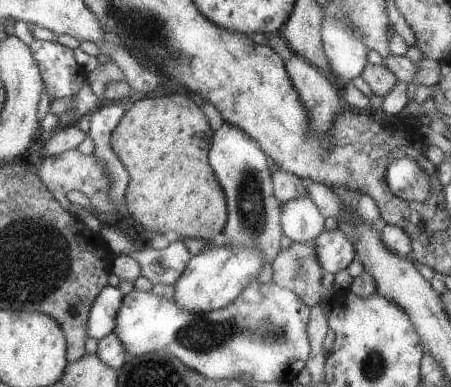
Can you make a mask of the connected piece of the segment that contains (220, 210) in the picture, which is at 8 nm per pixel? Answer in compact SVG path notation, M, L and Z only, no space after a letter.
M190 93L142 98L122 116L112 132L111 148L129 175L129 184L123 195L127 212L143 230L150 230L153 235L164 235L172 230L182 240L220 238L227 224L228 212L223 189L208 161L213 132L200 108L199 99Z

